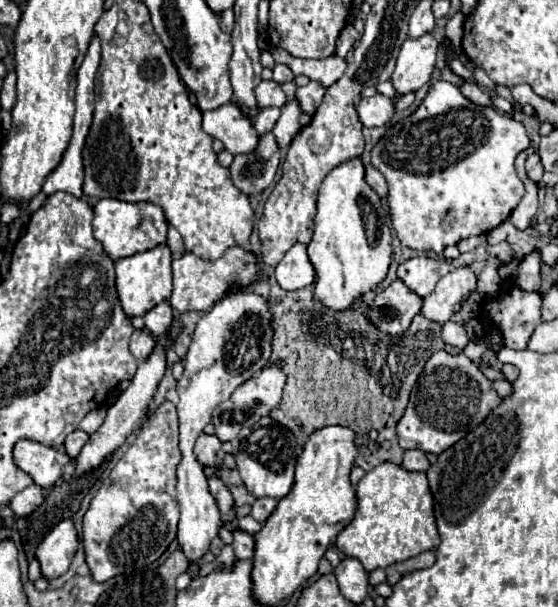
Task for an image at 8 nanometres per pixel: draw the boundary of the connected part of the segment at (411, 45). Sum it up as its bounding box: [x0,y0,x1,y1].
[391,34,437,102]

